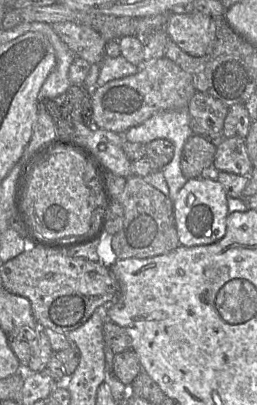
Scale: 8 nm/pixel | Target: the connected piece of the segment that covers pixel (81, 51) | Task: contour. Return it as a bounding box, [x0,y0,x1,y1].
[51,22,107,65]

